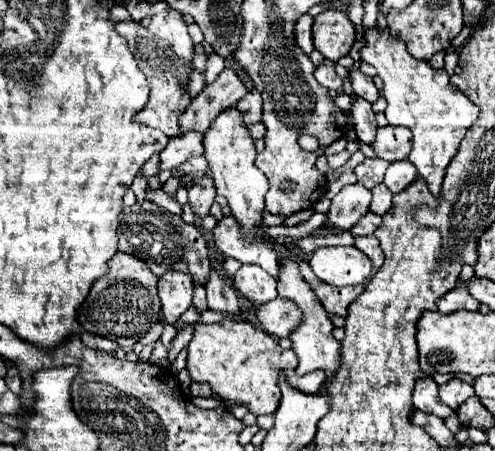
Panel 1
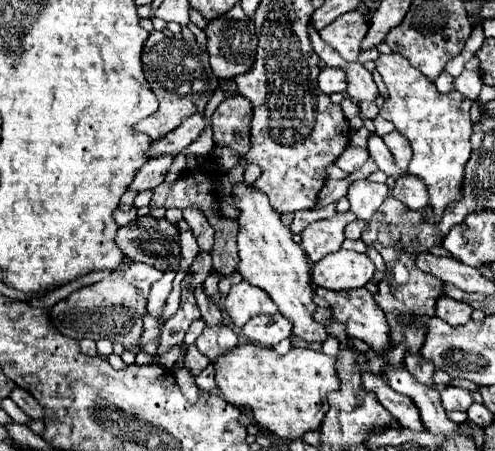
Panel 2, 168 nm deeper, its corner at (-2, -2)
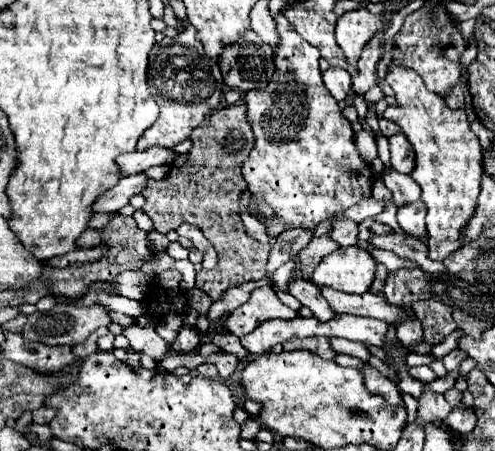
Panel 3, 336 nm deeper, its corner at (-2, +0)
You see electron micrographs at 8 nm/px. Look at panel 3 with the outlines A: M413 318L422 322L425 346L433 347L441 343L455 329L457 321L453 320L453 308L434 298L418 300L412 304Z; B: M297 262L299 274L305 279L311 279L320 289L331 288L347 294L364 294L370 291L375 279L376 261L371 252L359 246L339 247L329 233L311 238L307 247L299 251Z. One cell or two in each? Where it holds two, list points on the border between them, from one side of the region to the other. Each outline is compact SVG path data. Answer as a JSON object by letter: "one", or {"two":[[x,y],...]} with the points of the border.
{"A":"one","B":{"two":[[339,247],[331,251],[314,268],[310,278]]}}

